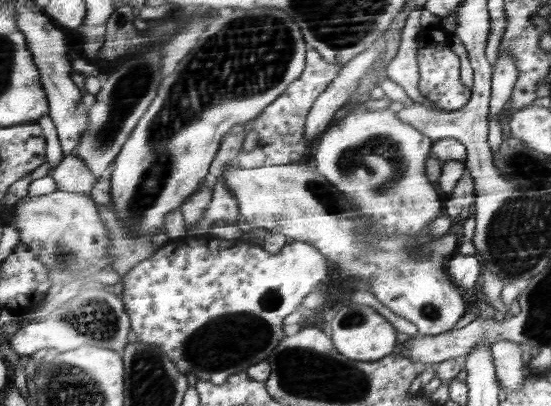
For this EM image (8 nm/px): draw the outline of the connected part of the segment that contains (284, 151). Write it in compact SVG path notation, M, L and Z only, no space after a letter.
M310 47L306 69L302 75L291 82L286 90L254 119L252 129L260 137L257 147L265 151L269 164L292 164L292 162L300 162L304 158L306 148L308 148L308 141L302 136L304 122L308 122L308 114L312 110L313 104L329 88L330 83L334 82L341 68L343 66L329 64L321 53Z

